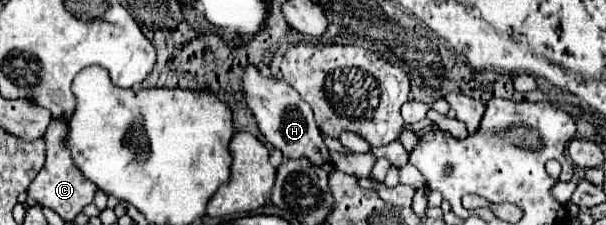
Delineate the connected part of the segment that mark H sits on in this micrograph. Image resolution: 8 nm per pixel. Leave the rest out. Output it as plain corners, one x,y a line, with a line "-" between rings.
249,65
243,75
243,93
245,93
249,109
253,111
255,121
259,125
259,131
287,159
307,157
317,167
321,167
323,163
331,163
329,149
313,119
311,107
293,91
291,85
277,81
277,79
267,79
253,65

